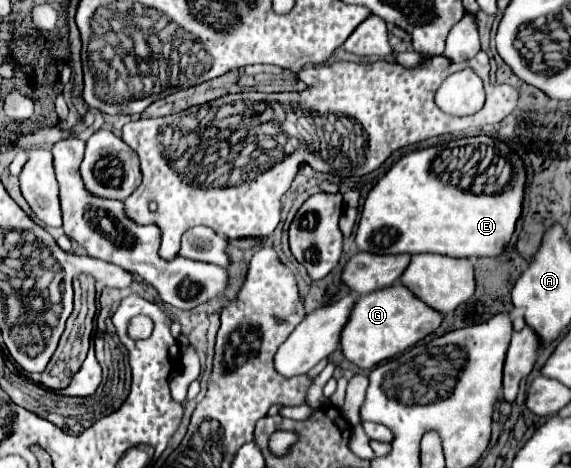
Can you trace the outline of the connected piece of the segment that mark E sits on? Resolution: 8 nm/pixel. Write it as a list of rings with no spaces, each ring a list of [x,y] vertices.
[[[429,147],[405,154],[367,194],[361,210],[361,218],[355,232],[355,244],[361,252],[371,254],[421,254],[433,252],[453,258],[479,258],[479,256],[499,256],[511,240],[517,218],[521,216],[523,188],[525,188],[525,166],[519,156],[509,154],[511,162],[511,182],[501,194],[471,194],[463,192],[453,184],[441,182],[435,174],[429,172],[429,164],[437,156],[437,148]]]

